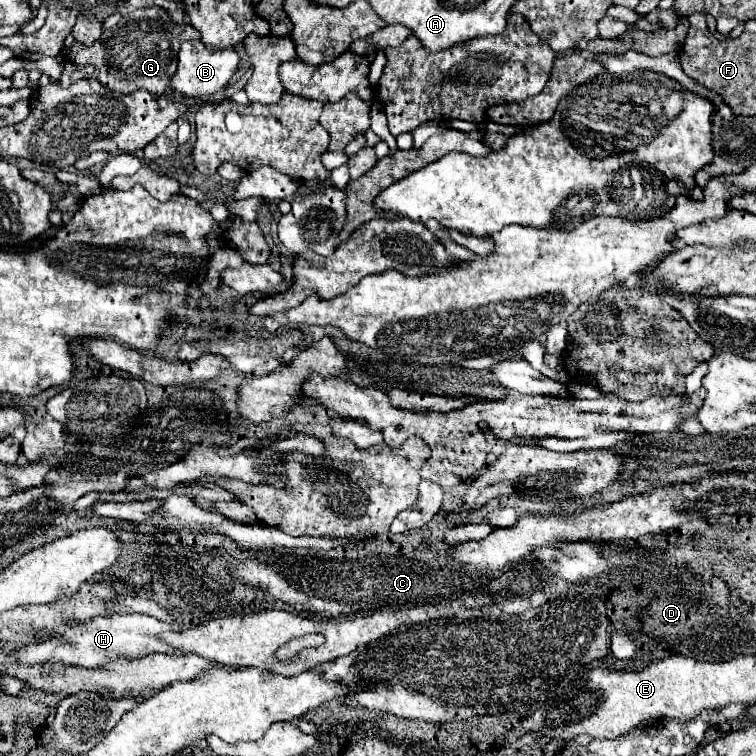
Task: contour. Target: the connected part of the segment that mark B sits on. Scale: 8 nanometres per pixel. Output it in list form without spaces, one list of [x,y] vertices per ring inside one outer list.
[[[184,41],[178,53],[178,71],[170,81],[170,87],[174,91],[180,91],[186,97],[202,97],[222,91],[234,77],[238,69],[240,57],[234,49],[222,49],[222,51],[210,51],[202,41]]]

